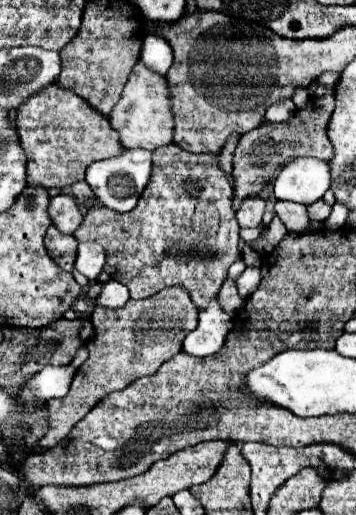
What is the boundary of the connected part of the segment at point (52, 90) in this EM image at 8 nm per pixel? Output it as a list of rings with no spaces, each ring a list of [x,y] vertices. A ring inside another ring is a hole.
[[[56,82],[42,88],[18,106],[16,128],[20,142],[28,154],[28,184],[46,188],[68,188],[74,182],[84,180],[86,168],[104,158],[122,154],[126,148],[120,144],[120,136],[112,130],[108,118],[94,110],[84,98],[72,90],[60,88]]]

